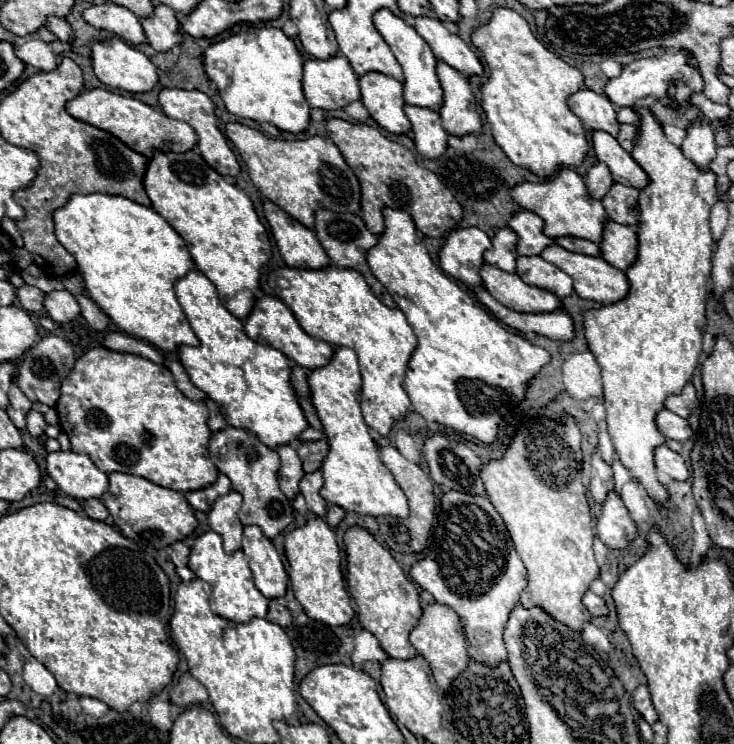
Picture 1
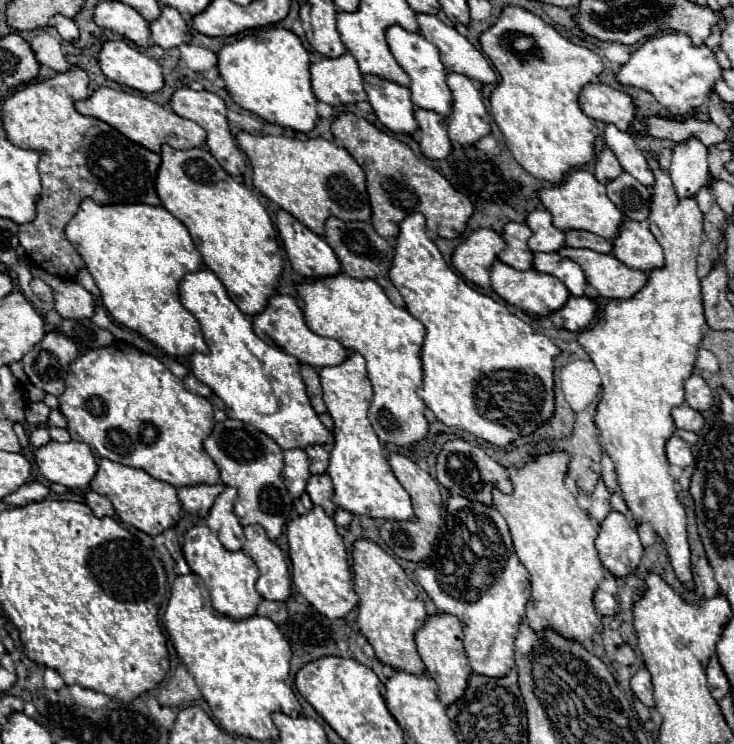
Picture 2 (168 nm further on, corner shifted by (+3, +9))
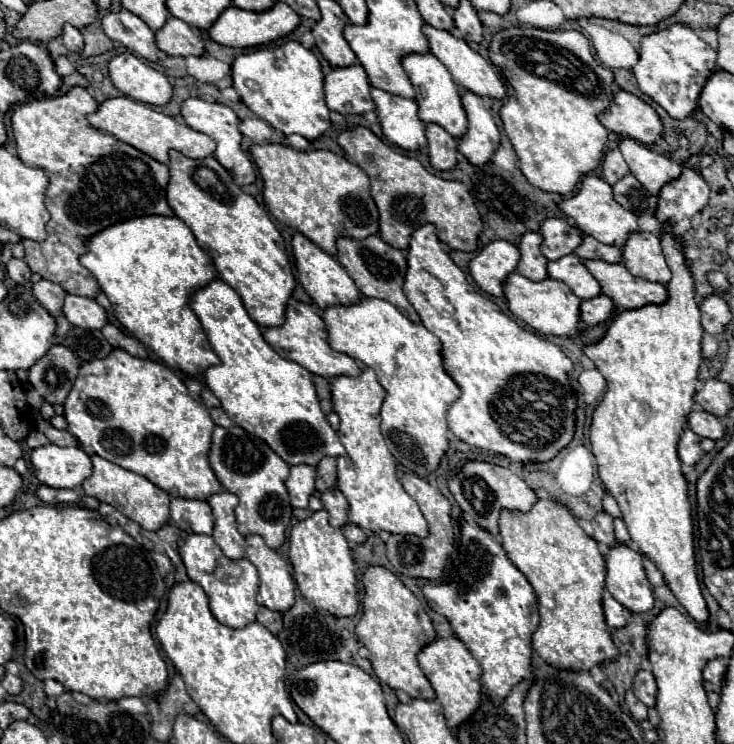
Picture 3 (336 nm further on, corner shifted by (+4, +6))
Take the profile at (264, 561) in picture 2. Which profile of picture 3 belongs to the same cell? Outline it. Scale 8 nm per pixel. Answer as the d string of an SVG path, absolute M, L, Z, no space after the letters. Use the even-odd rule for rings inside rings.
M260 536L246 538L246 558L260 574L260 590L256 596L258 604L274 612L290 610L294 606L296 586L288 572L286 560L268 548Z

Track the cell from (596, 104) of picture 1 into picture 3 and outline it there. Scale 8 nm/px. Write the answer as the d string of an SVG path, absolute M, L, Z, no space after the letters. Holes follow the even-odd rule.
M618 92L612 100L612 106L600 114L600 122L608 130L638 140L646 146L656 144L664 130L656 110L630 92Z

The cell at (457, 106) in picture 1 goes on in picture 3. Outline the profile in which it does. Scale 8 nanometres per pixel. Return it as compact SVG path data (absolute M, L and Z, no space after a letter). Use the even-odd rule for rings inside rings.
M468 90L462 92L462 104L468 114L468 132L458 140L458 150L474 166L484 166L492 160L500 146L500 132L494 124L492 112L484 108L484 100Z

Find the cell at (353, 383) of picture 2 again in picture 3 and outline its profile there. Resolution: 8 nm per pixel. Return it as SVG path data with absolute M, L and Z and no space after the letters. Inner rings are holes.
M364 368L358 378L332 378L330 386L334 412L340 416L338 436L348 452L348 458L338 458L338 490L348 498L350 504L348 520L370 532L414 534L420 538L428 536L426 518L422 516L416 500L412 500L402 488L396 476L396 460L380 432L380 406L386 390L380 386L376 372Z

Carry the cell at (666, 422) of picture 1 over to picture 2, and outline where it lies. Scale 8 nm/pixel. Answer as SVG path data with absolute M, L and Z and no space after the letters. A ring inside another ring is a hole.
M679 405L671 411L673 415L673 421L675 421L675 427L677 429L685 429L685 431L699 431L703 427L703 417L699 411L691 409L689 405Z

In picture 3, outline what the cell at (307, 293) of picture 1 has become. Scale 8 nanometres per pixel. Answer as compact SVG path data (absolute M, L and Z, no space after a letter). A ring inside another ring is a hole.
M362 298L358 306L334 306L324 310L324 322L328 328L328 344L362 362L366 368L372 368L378 374L378 382L386 390L386 398L382 404L382 434L386 438L388 450L392 456L410 472L420 478L430 476L438 470L442 456L448 452L450 444L450 428L446 422L448 408L460 398L460 388L452 380L452 376L444 368L442 360L442 342L428 332L422 324L410 322L396 306L378 298Z

